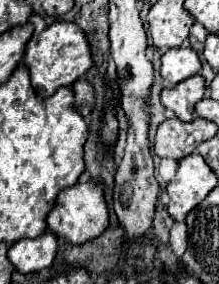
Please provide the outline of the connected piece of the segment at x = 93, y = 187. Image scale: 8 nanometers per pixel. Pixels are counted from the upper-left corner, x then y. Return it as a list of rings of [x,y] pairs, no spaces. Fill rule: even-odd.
[[[87,179],[81,181],[69,189],[65,189],[57,201],[55,207],[51,209],[49,217],[47,217],[47,227],[57,235],[67,239],[69,243],[87,243],[95,237],[99,237],[109,225],[109,215],[107,215],[107,203],[105,203],[105,195],[103,195],[103,183],[97,179]]]

